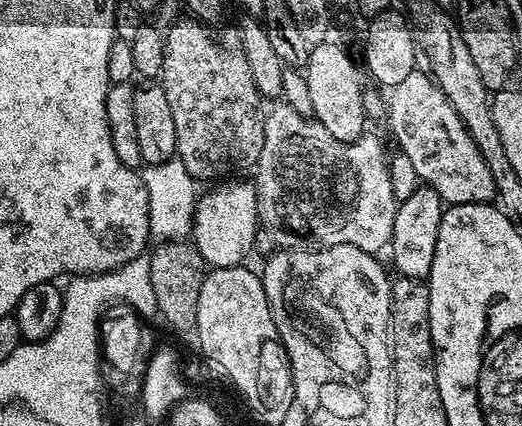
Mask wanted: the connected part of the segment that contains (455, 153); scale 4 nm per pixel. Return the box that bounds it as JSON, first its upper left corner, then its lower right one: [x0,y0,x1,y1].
[386,70,497,204]

